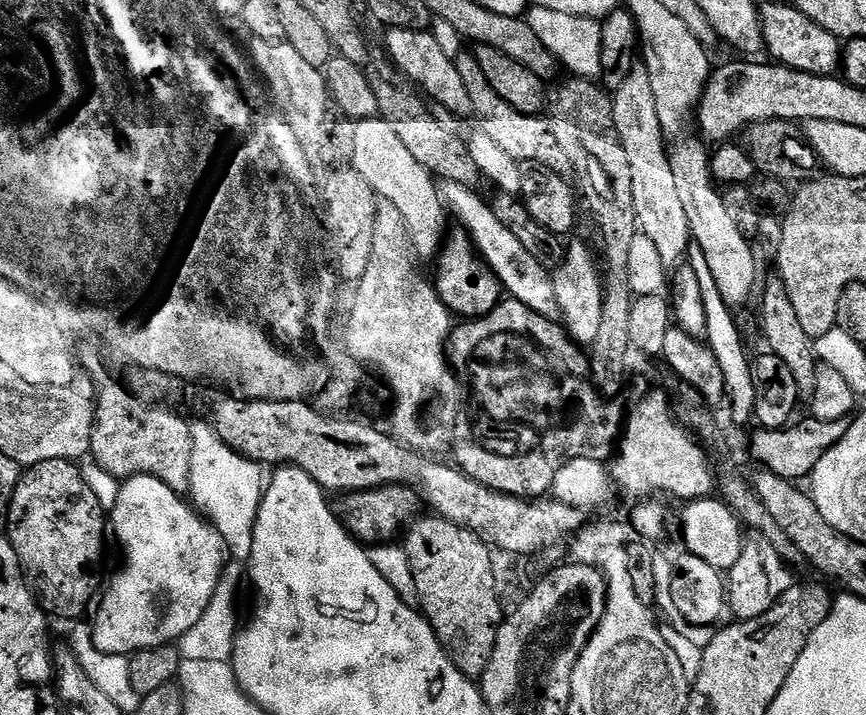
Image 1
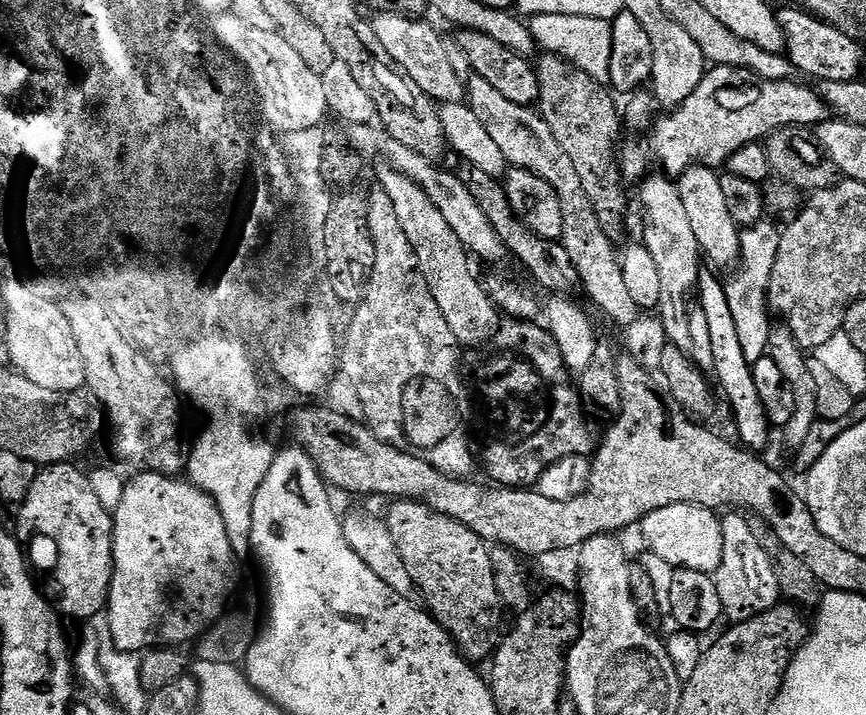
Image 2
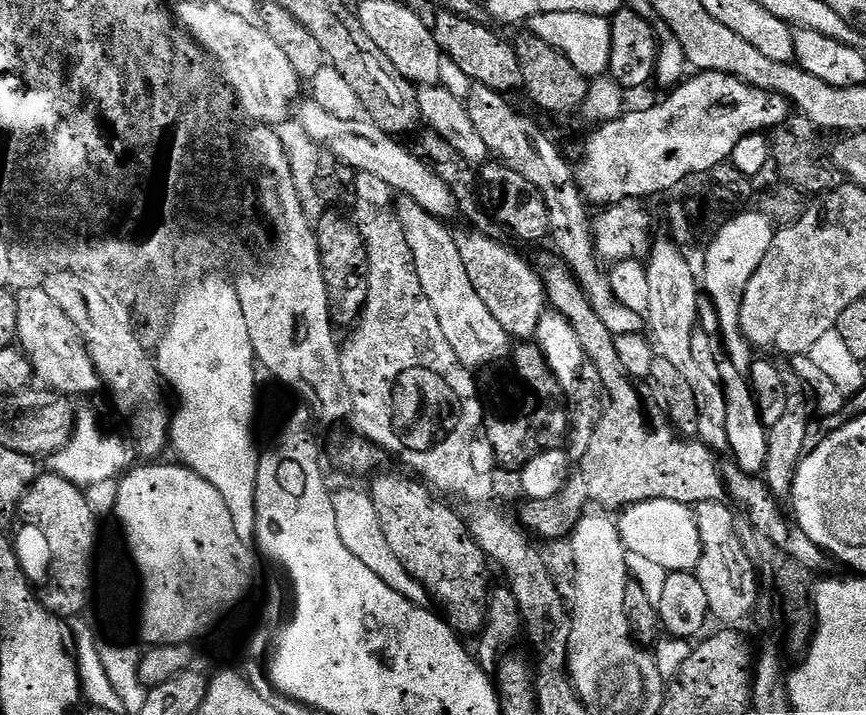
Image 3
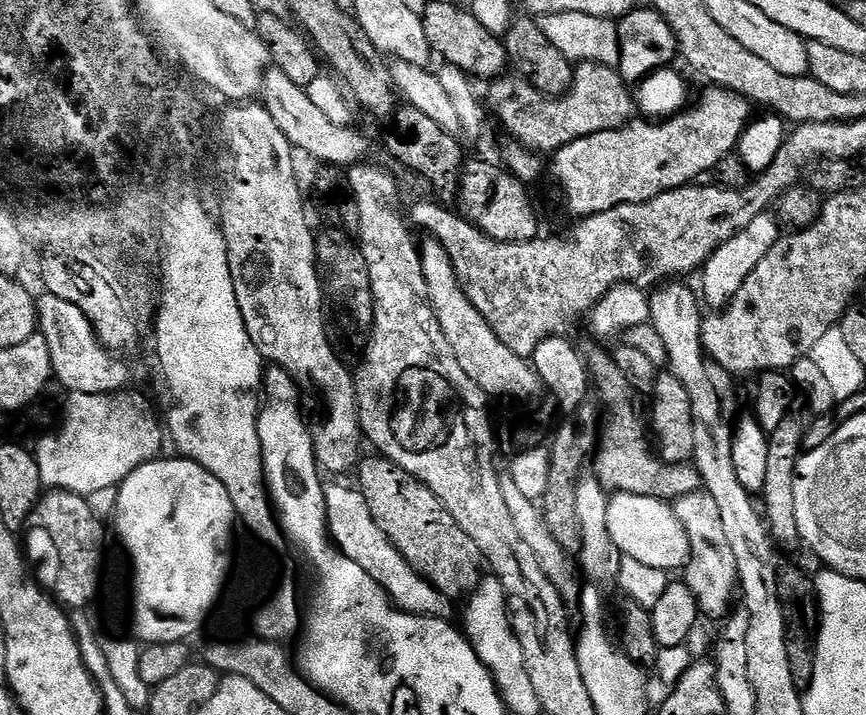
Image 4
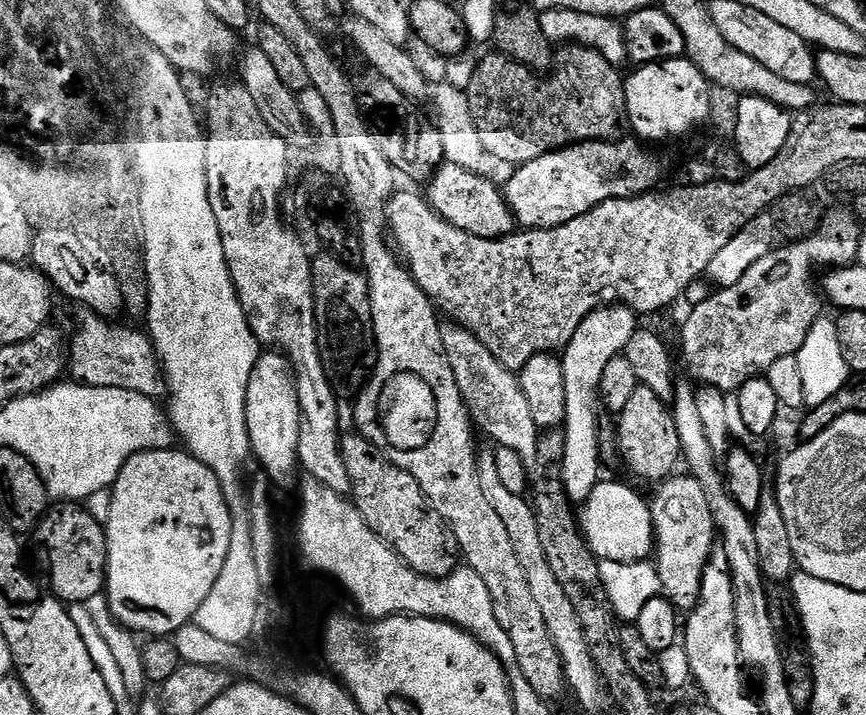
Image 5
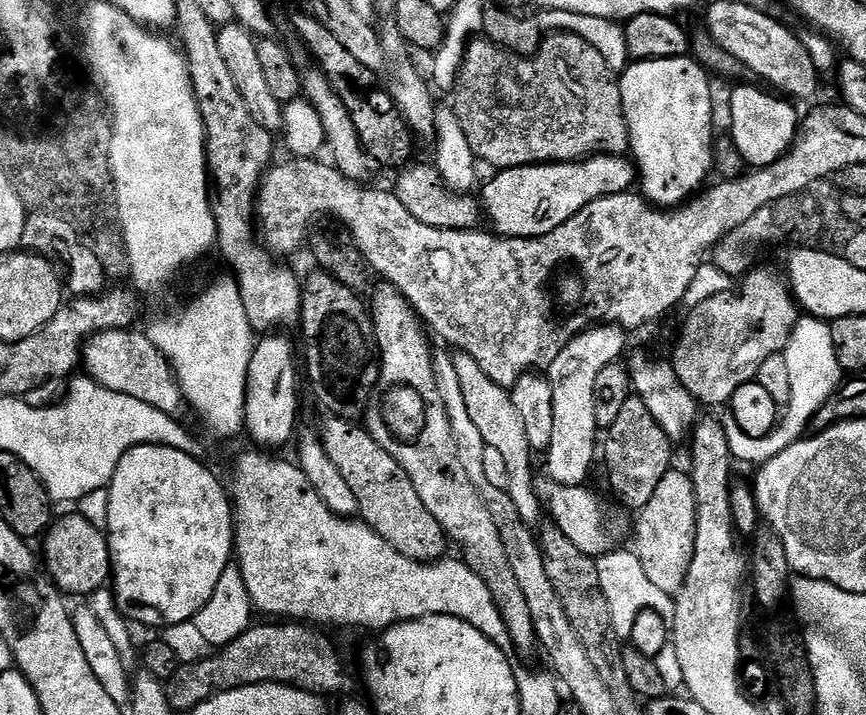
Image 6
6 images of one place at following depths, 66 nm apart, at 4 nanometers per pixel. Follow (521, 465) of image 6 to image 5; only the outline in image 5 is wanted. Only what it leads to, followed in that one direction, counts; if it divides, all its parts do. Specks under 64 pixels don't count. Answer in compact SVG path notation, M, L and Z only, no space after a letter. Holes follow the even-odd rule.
M448 326L443 329L443 334L444 353L473 425L479 431L481 428L493 440L493 445L514 450L525 469L535 469L542 430L534 424L517 373L511 368L503 368L473 332L459 326Z

